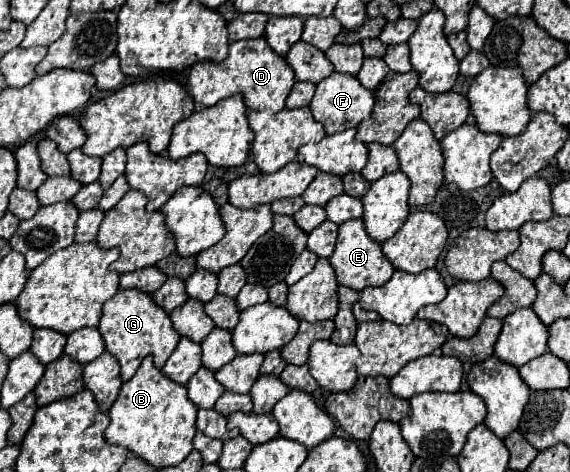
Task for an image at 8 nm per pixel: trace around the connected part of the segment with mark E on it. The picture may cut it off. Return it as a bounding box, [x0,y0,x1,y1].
[330,219,394,291]

